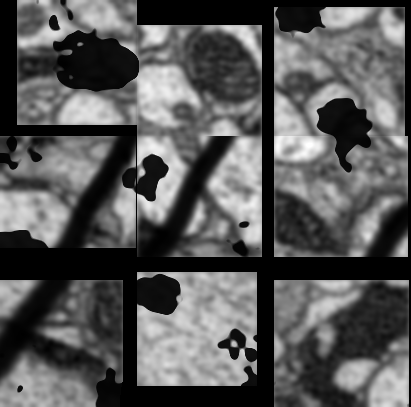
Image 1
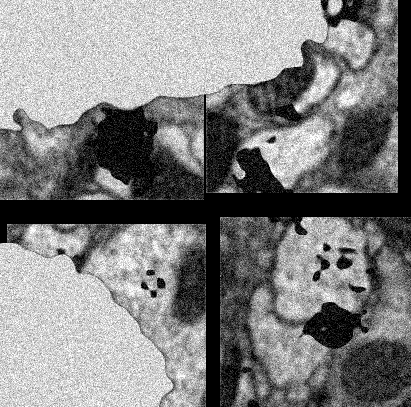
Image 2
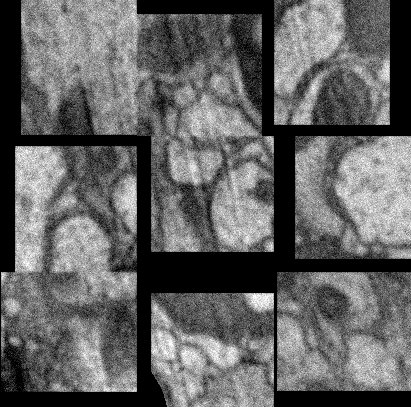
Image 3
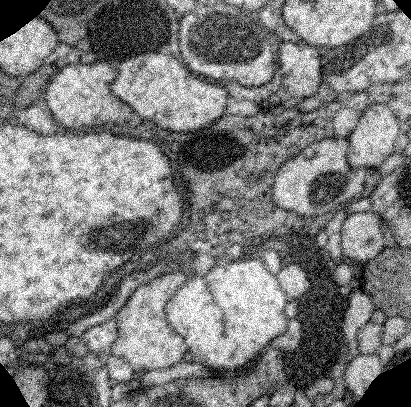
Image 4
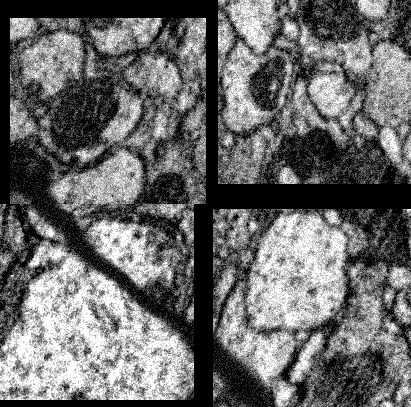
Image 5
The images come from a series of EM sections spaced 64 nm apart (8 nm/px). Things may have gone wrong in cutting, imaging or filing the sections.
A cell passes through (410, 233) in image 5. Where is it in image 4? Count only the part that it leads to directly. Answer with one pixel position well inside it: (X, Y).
(325, 386)

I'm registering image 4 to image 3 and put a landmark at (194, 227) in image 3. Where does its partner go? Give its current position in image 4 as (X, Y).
(357, 56)

